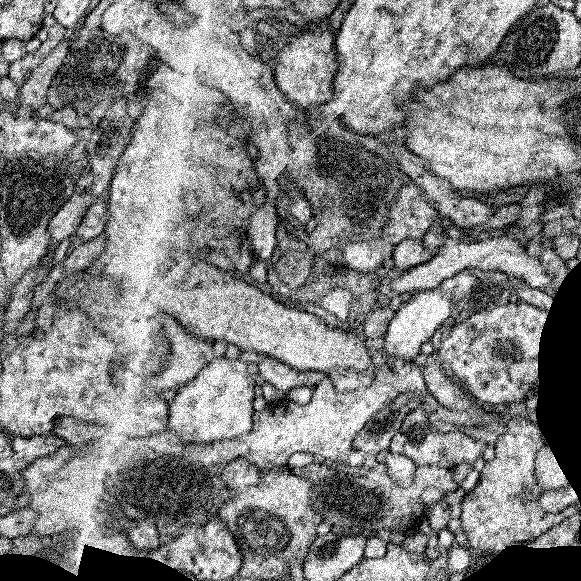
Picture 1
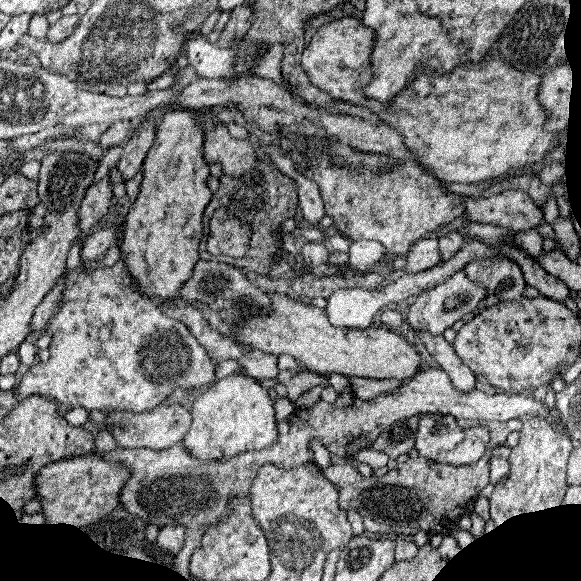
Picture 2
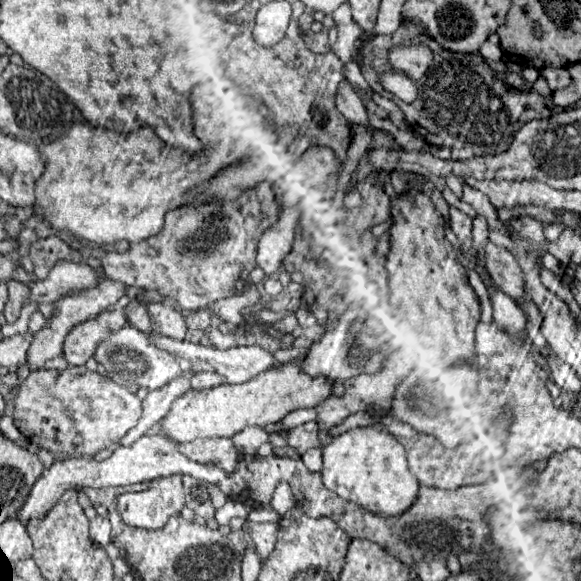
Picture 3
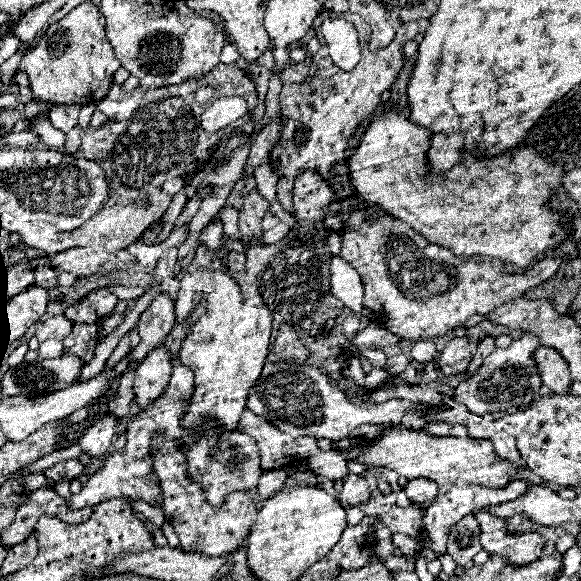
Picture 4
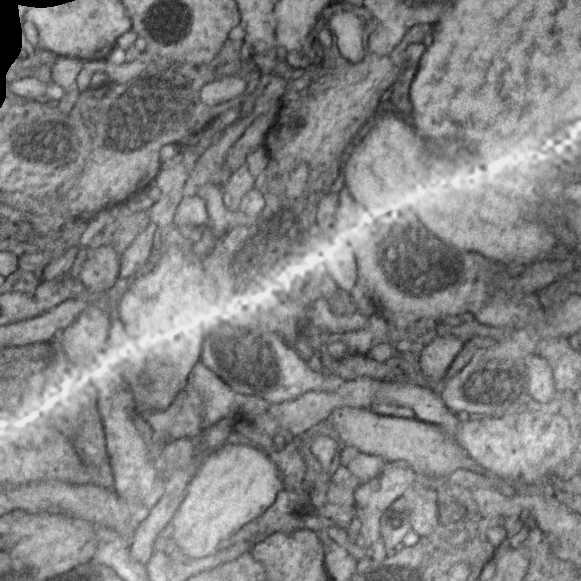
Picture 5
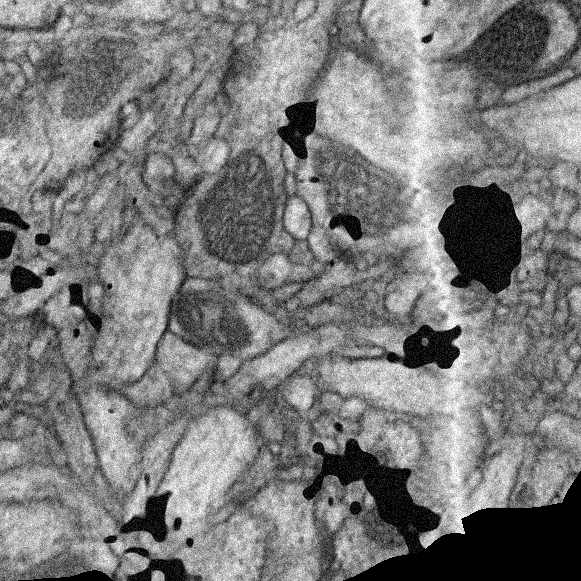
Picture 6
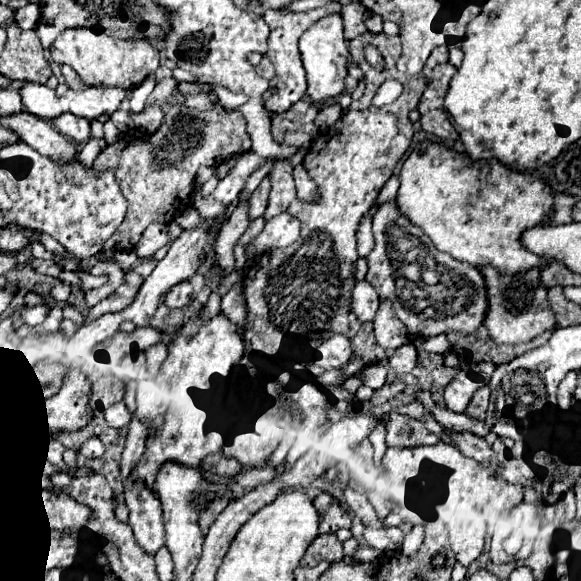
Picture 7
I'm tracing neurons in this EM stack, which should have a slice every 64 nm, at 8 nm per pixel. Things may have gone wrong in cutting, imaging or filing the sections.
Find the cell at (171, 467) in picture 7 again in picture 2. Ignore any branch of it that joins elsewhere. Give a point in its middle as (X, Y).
(165, 427)

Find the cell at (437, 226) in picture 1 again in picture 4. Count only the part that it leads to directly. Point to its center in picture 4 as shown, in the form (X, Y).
(487, 345)

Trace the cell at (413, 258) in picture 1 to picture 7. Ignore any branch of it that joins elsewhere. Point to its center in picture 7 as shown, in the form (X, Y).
(458, 395)

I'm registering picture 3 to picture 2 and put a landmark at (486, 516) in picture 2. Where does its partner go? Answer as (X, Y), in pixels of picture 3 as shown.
(117, 580)

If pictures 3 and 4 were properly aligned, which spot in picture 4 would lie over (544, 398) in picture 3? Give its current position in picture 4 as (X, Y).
(128, 446)

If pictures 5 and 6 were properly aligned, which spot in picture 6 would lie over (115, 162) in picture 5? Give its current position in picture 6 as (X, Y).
(76, 129)

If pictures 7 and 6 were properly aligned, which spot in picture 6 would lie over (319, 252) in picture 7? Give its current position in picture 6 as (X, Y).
(248, 174)

